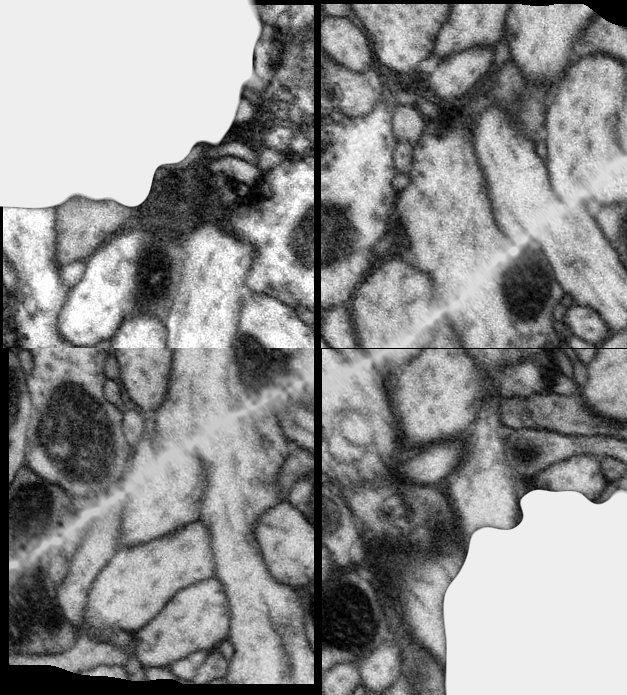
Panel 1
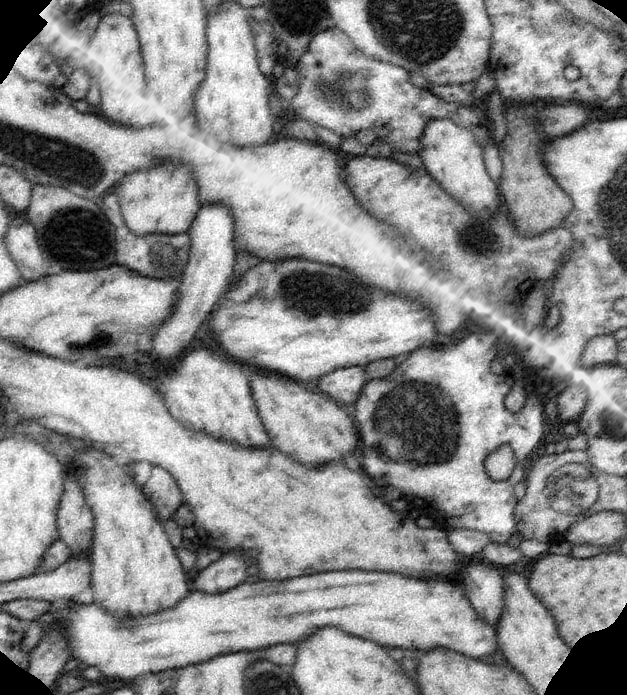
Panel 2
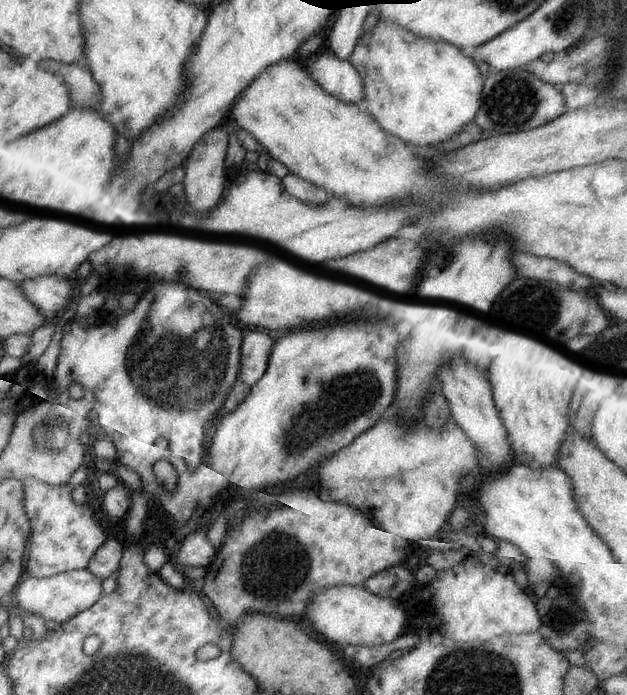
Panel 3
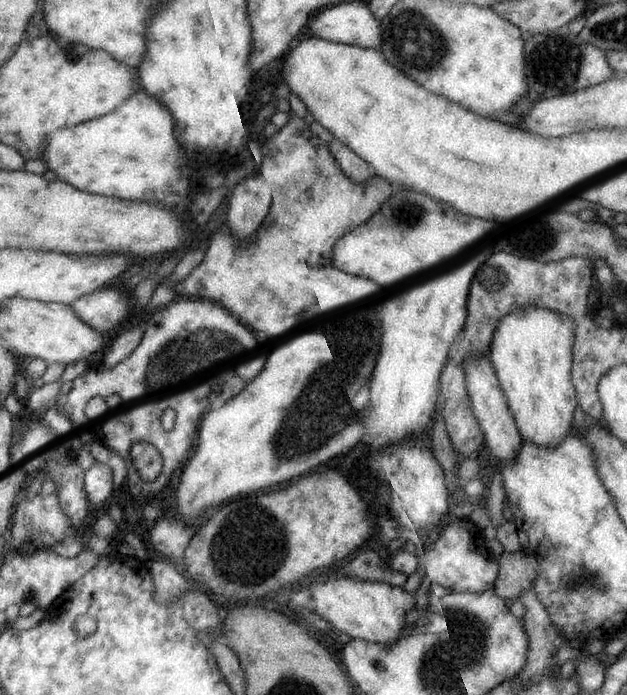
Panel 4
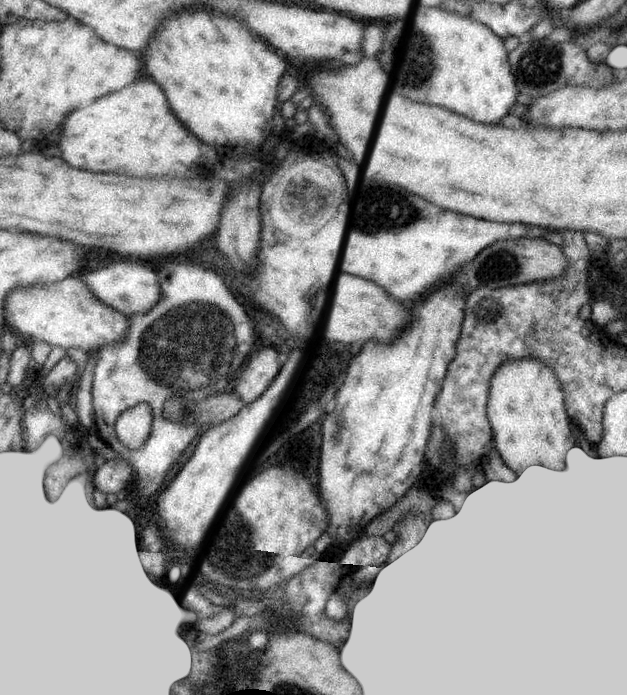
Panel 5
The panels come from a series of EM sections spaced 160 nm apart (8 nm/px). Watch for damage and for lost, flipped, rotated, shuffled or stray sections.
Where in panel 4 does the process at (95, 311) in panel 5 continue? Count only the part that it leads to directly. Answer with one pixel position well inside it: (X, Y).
(52, 332)

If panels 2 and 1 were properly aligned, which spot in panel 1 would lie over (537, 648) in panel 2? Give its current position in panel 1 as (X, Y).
(467, 23)

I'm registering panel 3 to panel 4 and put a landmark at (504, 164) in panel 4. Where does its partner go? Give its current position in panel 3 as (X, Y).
(467, 201)

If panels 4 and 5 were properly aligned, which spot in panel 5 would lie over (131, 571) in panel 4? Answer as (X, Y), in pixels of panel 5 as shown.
(160, 573)

